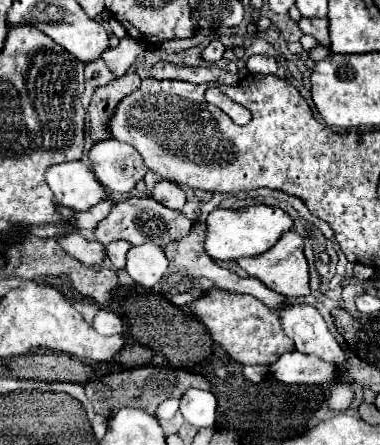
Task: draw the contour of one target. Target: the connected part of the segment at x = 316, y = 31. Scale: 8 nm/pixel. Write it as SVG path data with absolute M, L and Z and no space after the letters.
M301 18L299 22L301 32L313 36L321 46L329 48L331 46L331 36L329 36L329 22L327 20L305 20Z

